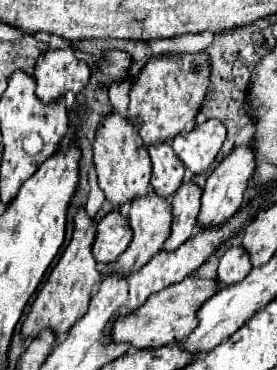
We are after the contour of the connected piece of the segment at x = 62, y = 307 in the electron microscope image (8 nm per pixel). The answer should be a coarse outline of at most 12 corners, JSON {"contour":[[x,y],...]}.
{"contour":[[86,210],[22,324],[58,336],[86,314],[100,284]]}

